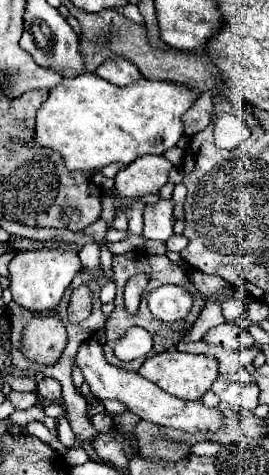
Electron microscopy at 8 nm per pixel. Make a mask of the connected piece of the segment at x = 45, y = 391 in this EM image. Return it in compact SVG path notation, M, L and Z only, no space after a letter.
M42 378L38 382L38 394L48 400L48 402L60 402L62 396L60 396L60 382L54 380L54 378Z

